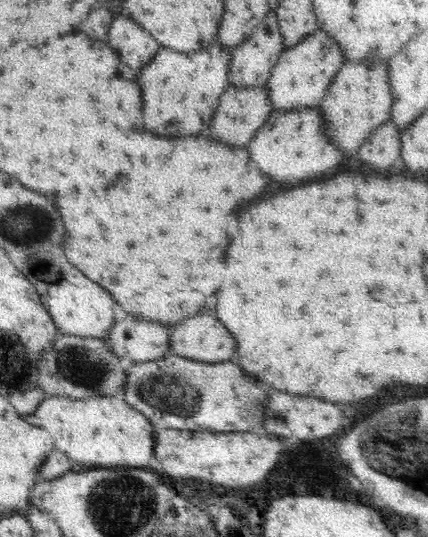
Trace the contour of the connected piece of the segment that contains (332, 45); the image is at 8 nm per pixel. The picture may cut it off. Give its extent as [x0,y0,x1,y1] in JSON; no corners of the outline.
[266,28,345,110]

